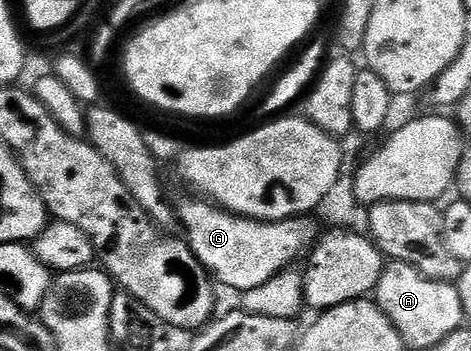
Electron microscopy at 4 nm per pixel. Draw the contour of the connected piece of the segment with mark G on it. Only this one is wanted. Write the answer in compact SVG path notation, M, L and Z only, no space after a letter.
M191 196L183 207L179 206L177 218L187 228L185 241L199 263L220 287L228 286L236 292L269 284L273 276L294 263L291 262L294 258L301 257L303 250L304 254L310 251L321 234L321 229L319 230L311 216L289 218L281 222L264 222L231 213L215 202L199 196Z

